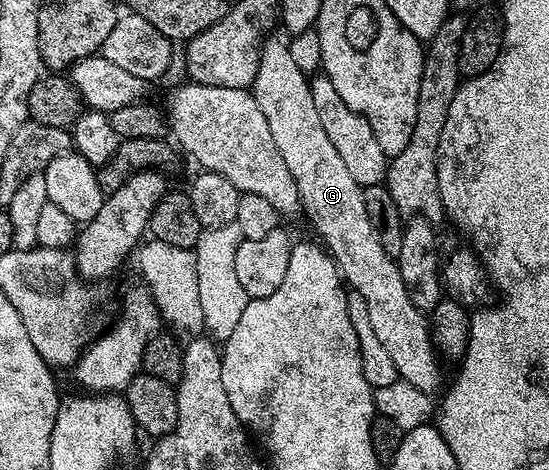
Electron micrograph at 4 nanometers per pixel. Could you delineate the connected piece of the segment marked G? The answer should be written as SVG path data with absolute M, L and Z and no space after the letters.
M274 39L262 48L262 60L256 69L256 81L252 94L260 113L268 120L268 130L272 133L272 141L276 141L276 149L280 149L280 157L284 157L284 165L288 165L288 173L296 181L296 189L300 193L301 210L306 211L314 231L319 235L321 246L330 252L334 263L350 291L360 293L364 297L364 305L368 305L368 317L372 320L372 329L376 338L384 345L384 349L396 364L398 377L408 385L416 385L421 391L437 392L442 383L442 363L440 352L432 338L432 327L427 316L420 308L412 305L412 297L408 297L408 289L404 285L404 277L400 277L398 260L395 256L384 253L384 245L380 245L380 237L376 237L376 229L372 229L372 221L368 221L368 209L364 209L364 193L360 184L352 177L352 173L344 166L340 153L332 146L332 141L325 131L320 116L316 113L316 104L312 101L310 79L307 72L302 71L292 58L289 42Z

